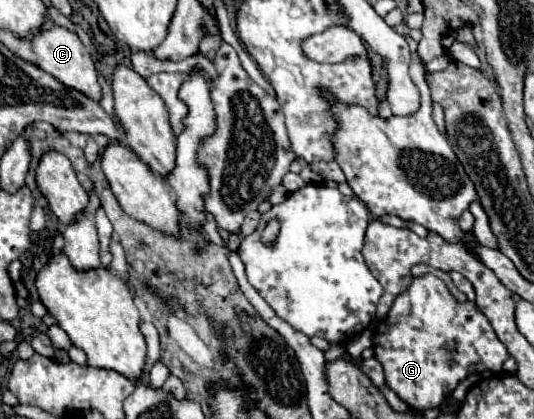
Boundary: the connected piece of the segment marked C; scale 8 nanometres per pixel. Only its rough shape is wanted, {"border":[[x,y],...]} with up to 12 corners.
{"border":[[53,25],[31,39],[37,65],[101,101],[95,65],[75,33]]}

